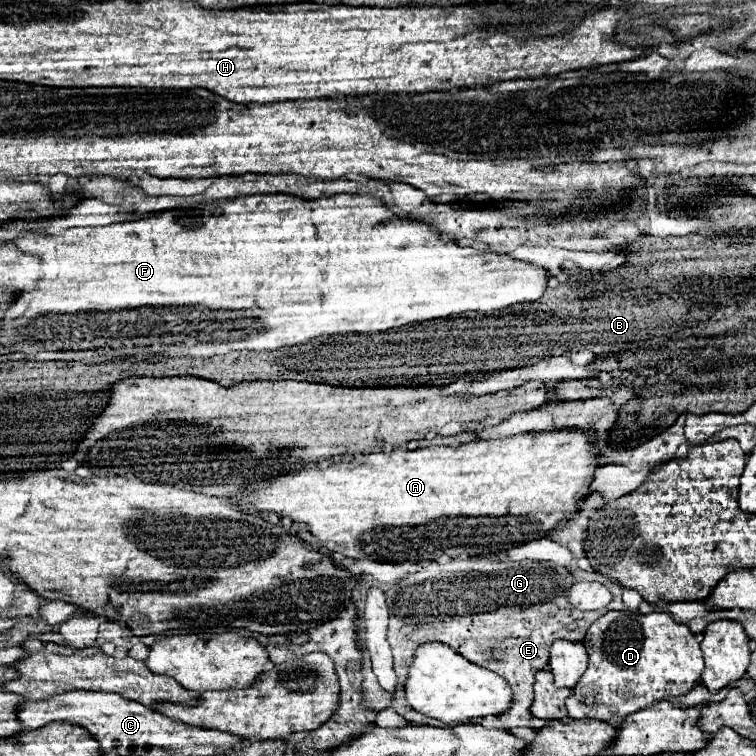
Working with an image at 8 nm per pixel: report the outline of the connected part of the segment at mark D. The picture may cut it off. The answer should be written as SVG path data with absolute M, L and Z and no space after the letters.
M609 611L601 615L587 631L583 645L589 653L589 669L573 687L573 695L567 699L567 713L571 719L599 719L611 723L617 717L627 717L635 711L647 709L657 701L679 697L689 693L703 673L703 651L695 633L685 623L677 623L667 613L627 613Z

